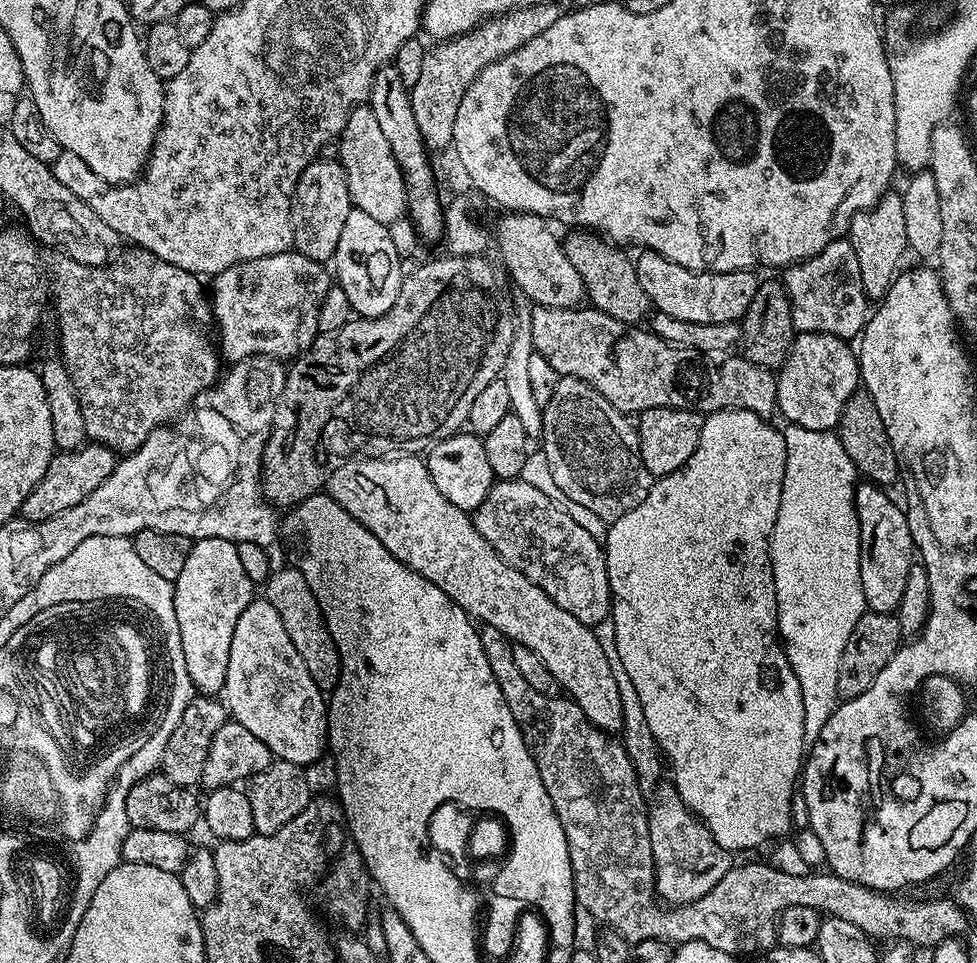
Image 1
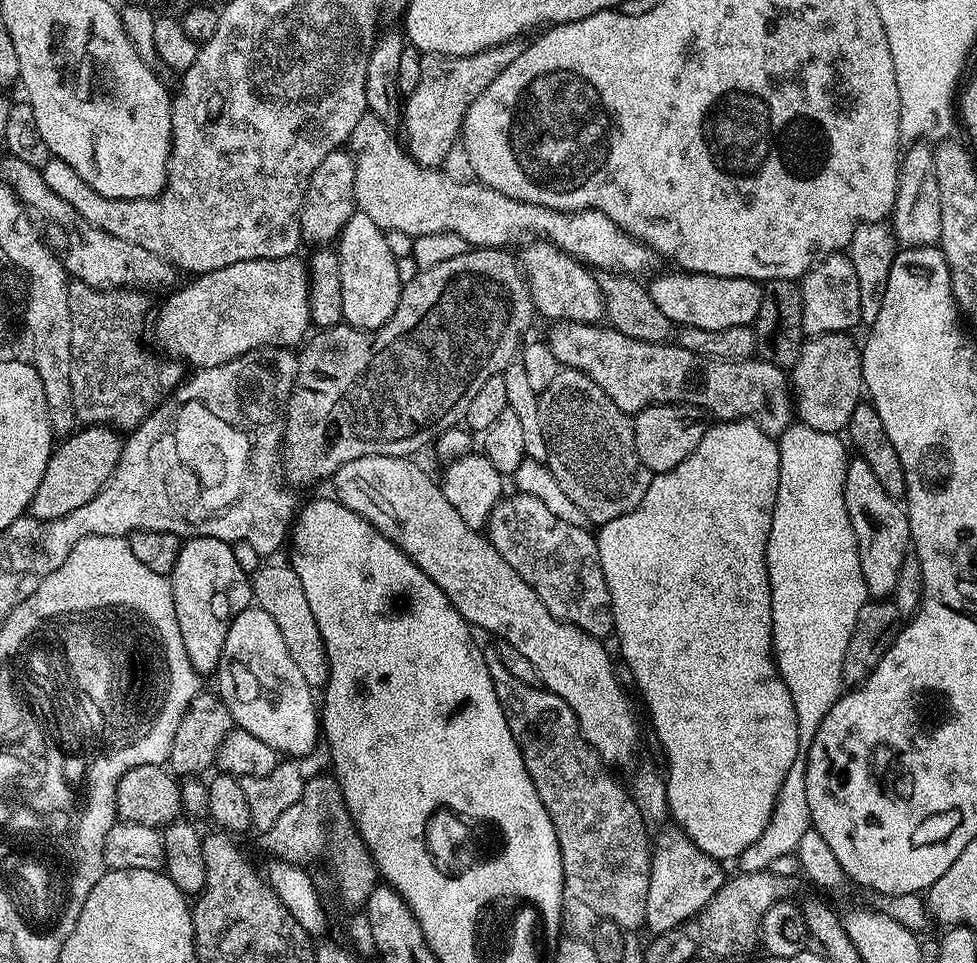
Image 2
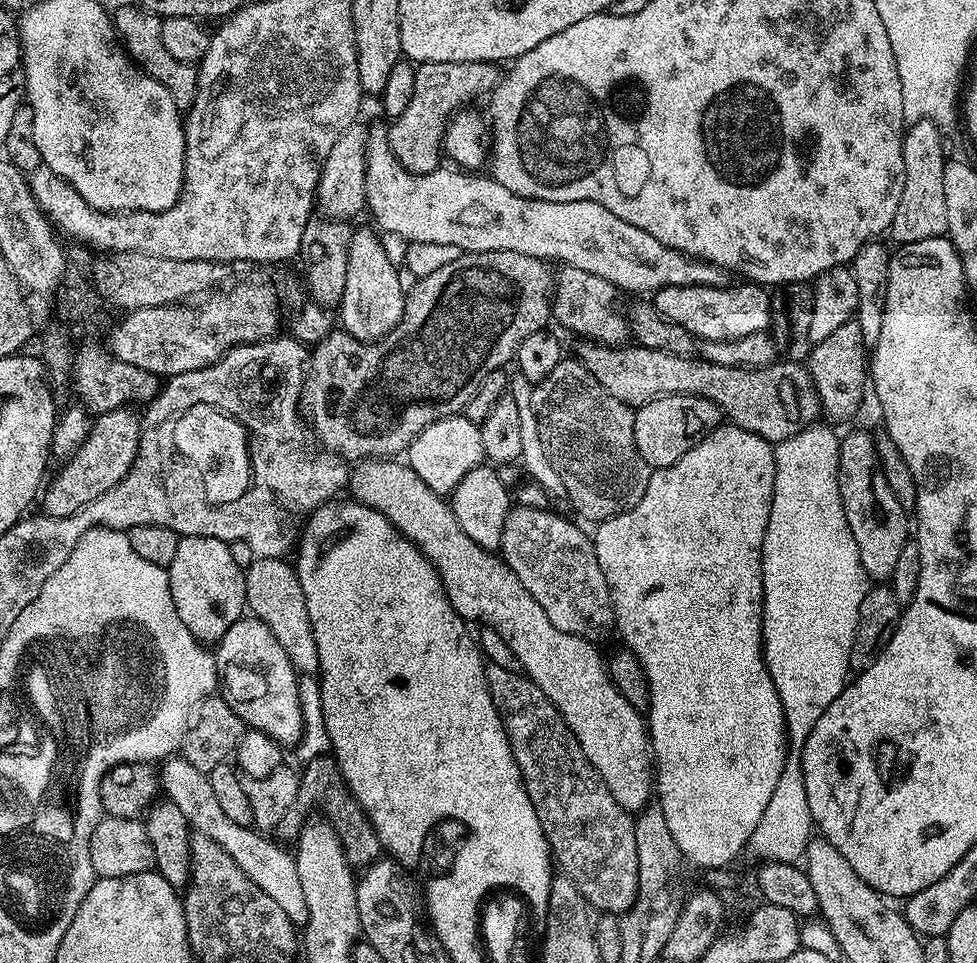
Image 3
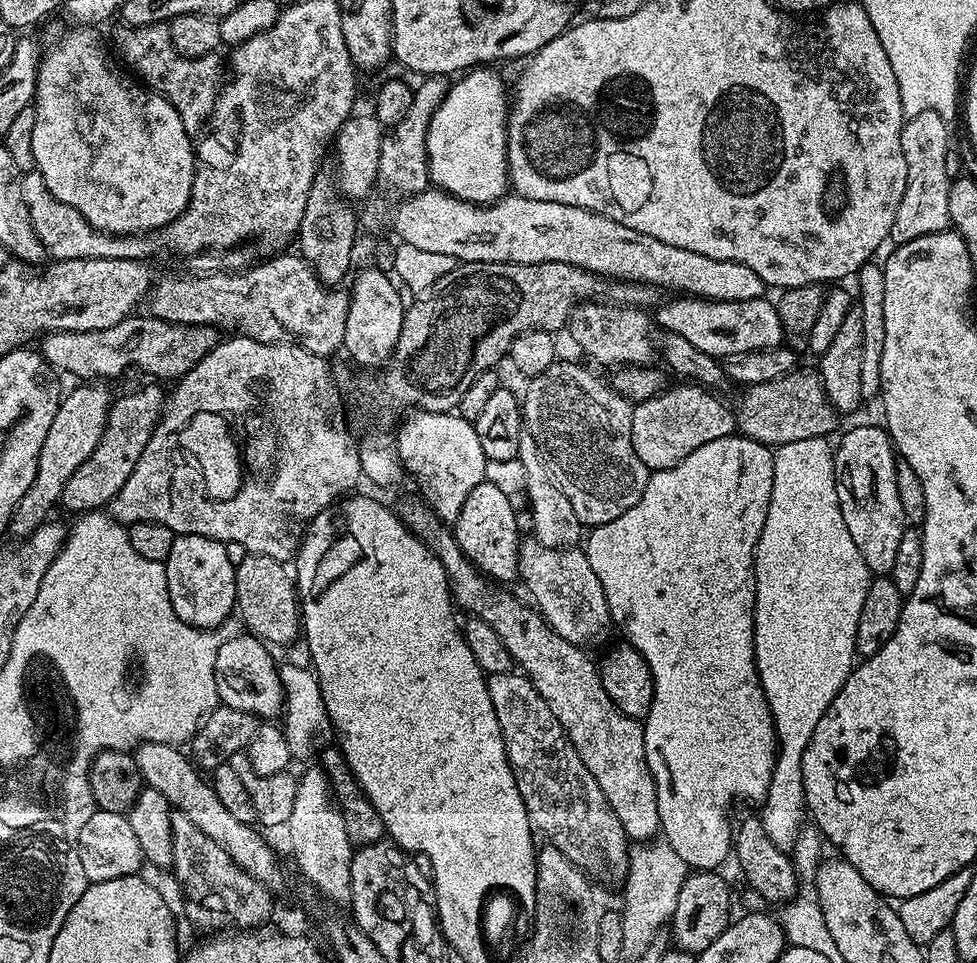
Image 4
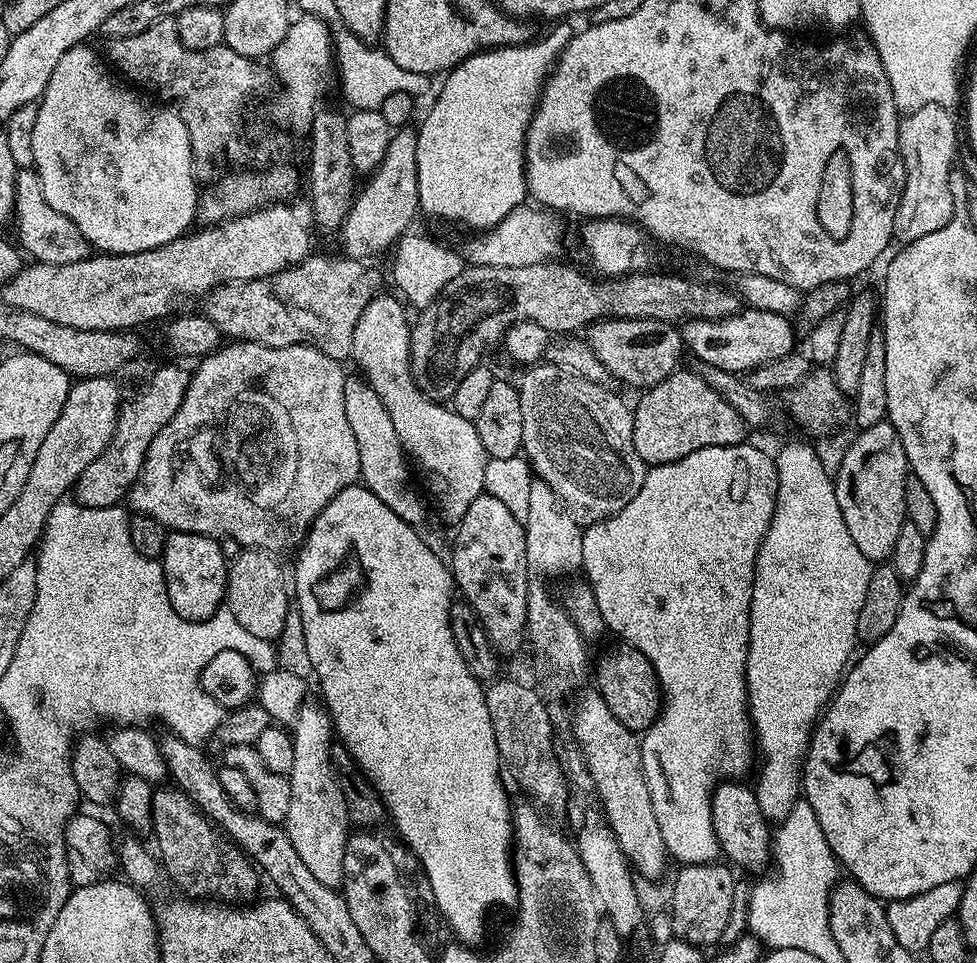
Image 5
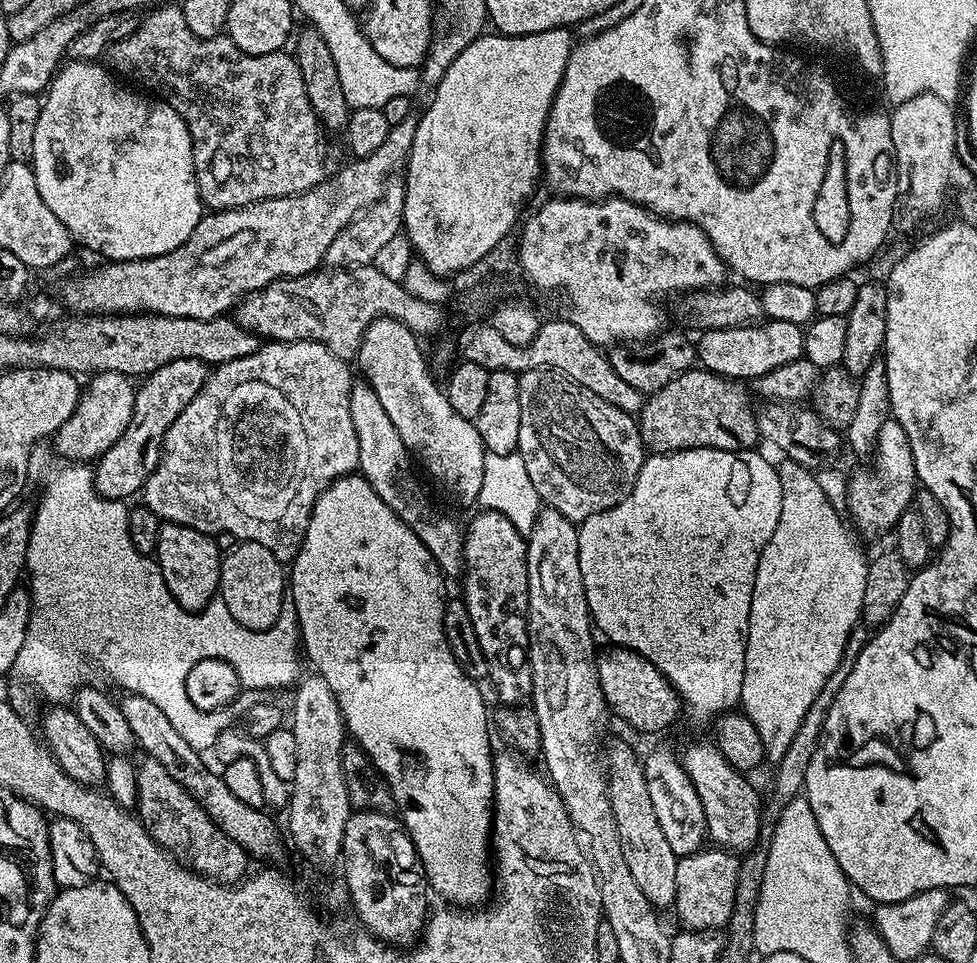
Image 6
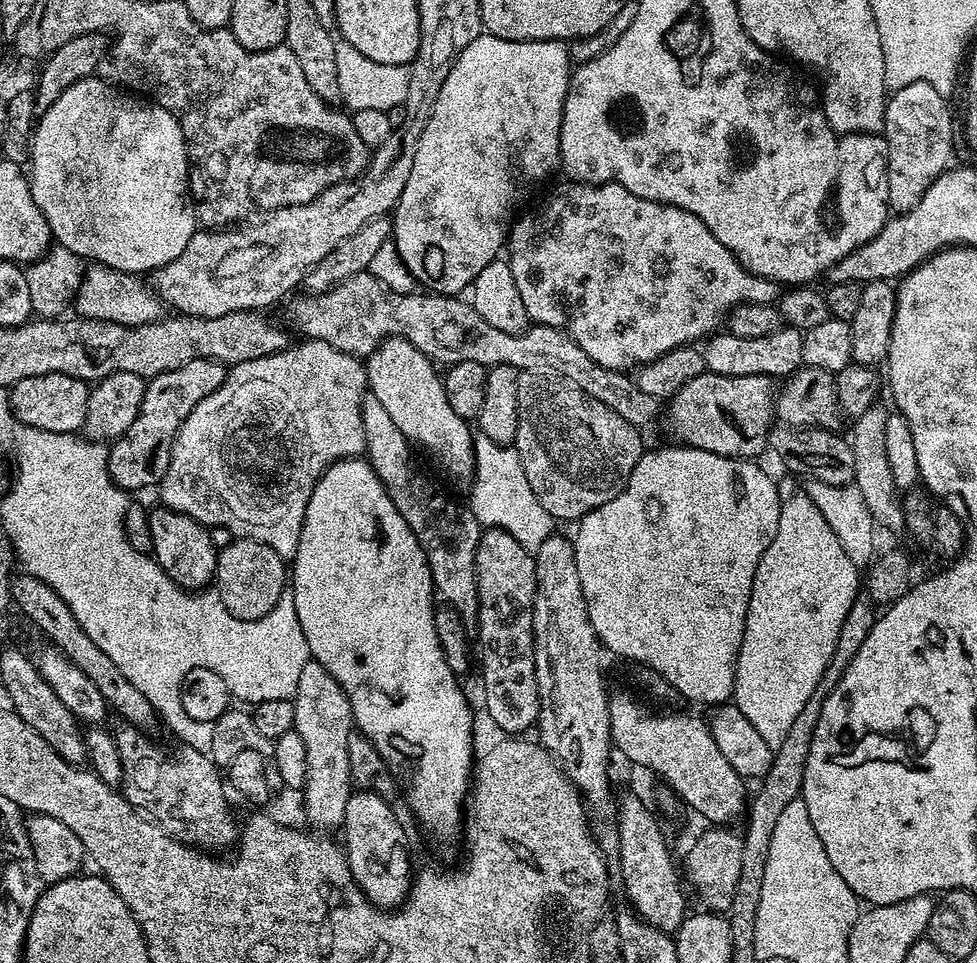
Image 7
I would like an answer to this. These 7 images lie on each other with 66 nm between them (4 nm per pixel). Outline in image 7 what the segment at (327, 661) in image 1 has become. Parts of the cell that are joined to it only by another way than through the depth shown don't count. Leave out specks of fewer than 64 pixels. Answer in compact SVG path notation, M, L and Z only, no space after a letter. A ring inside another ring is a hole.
M233 538L230 546L217 551L214 588L215 591L219 592L222 602L234 618L262 620L266 614L275 610L278 598L286 591L286 561L273 548L262 542L247 538Z

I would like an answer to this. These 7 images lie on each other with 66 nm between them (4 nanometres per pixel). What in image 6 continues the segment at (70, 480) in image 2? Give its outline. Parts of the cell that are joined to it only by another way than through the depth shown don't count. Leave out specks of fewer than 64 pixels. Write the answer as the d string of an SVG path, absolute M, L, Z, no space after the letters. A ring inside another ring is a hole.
M178 358L178 362L170 362L162 366L162 370L154 370L149 376L143 377L136 390L134 414L130 418L130 426L106 450L94 464L96 478L96 493L107 500L127 501L141 491L148 480L148 474L153 472L160 461L160 451L164 445L166 432L174 426L174 418L194 402L194 394L202 390L208 381L209 365L194 358Z

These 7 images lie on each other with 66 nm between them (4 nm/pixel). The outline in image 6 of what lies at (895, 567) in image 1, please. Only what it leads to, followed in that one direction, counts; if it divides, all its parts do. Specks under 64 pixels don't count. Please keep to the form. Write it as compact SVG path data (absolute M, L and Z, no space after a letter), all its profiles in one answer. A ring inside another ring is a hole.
M888 419L882 422L882 430L878 430L876 446L871 453L872 473L869 476L849 475L848 496L846 503L846 512L852 515L852 520L856 523L855 531L861 532L864 536L884 536L893 531L898 522L898 518L903 512L909 511L913 507L914 497L918 491L918 481L916 479L916 467L914 466L914 454L910 450L910 438L906 438L906 430L897 420Z

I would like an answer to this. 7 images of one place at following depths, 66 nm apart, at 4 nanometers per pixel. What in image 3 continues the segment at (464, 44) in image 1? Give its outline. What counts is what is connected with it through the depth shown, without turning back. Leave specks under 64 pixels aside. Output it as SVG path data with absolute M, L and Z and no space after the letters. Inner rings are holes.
M430 62L416 68L414 95L398 119L387 125L392 156L407 172L430 174L442 164L444 132L448 121L467 100L487 97L500 82L502 72L486 62Z

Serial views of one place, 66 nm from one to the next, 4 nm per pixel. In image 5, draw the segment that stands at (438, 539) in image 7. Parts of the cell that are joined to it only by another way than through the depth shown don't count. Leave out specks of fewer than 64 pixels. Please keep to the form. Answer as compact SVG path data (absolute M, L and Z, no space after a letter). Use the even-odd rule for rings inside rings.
M349 375L344 382L344 401L346 402L346 422L350 422L350 431L354 434L354 442L358 442L360 451L360 480L369 488L402 522L413 526L427 518L424 500L416 493L412 485L412 472L408 469L409 457L398 438L398 430L394 430L394 422L390 422L390 414L386 406L382 406L382 398L374 394L363 375Z

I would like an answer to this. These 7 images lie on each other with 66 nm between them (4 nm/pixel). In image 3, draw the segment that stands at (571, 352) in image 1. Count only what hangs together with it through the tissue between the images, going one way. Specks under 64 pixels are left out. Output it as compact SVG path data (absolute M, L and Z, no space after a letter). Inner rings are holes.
M584 342L579 346L581 348L578 359L585 370L600 383L602 390L606 390L606 394L618 398L618 402L628 405L633 410L660 396L706 398L714 402L731 423L736 424L742 430L750 430L758 434L773 446L782 443L786 438L794 438L794 434L798 434L803 428L813 427L817 423L816 416L821 415L820 399L807 367L795 360L784 360L766 368L731 368L718 366L709 360L691 356L674 356L662 350L650 350L639 346L613 346L591 342Z

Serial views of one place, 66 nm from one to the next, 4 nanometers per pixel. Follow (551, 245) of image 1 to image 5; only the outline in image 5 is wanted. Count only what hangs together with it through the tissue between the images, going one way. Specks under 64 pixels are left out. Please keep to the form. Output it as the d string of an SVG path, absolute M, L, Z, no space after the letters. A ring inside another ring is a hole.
M601 318L587 325L586 339L598 362L606 366L613 381L621 380L632 388L647 390L662 382L681 367L680 355L685 355L680 328L661 320L621 320Z

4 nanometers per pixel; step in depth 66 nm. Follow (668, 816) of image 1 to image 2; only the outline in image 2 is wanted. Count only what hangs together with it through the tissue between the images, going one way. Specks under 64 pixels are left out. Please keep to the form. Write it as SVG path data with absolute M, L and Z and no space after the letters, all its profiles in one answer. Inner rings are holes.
M664 826L659 829L660 845L655 845L652 856L652 869L650 870L650 886L646 890L646 915L644 915L643 927L649 928L652 934L672 932L684 926L688 919L695 917L708 905L710 898L718 894L718 890L724 885L726 873L725 865L715 860L710 854L698 850L685 832L675 826Z

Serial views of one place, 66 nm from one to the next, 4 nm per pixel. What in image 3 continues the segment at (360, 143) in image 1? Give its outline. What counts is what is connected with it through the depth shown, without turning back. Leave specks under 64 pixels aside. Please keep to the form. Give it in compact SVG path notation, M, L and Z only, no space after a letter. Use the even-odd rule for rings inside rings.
M383 123L371 125L368 128L368 141L366 142L366 196L364 202L367 211L369 213L372 211L372 216L376 219L377 225L375 224L375 227L381 233L389 232L392 236L401 236L404 242L454 246L460 248L461 253L514 250L518 254L533 256L545 262L561 260L559 262L561 265L586 270L586 274L598 274L598 278L606 278L606 282L613 284L621 293L648 292L648 294L654 294L666 286L722 288L729 283L729 269L719 268L705 260L696 260L692 256L666 247L662 242L658 242L658 238L646 234L646 230L638 230L638 226L630 226L630 222L622 222L622 218L618 218L618 214L610 214L610 210L606 210L606 206L598 206L598 202L531 200L506 190L506 186L502 186L487 175L464 174L468 176L462 176L458 173L461 171L447 167L438 167L430 174L422 174L421 176L407 172L392 156L387 127Z

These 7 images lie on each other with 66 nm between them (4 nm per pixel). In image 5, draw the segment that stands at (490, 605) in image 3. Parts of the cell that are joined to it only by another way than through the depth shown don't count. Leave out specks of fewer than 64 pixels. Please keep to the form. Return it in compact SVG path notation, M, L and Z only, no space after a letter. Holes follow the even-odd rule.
M596 690L586 693L577 702L576 713L572 716L572 732L580 743L578 750L584 758L587 775L592 775L592 784L600 795L602 815L614 830L624 857L643 879L659 881L664 867L670 864L670 857L662 842L662 830L654 814L654 802L650 802L637 733L614 716L610 706Z

